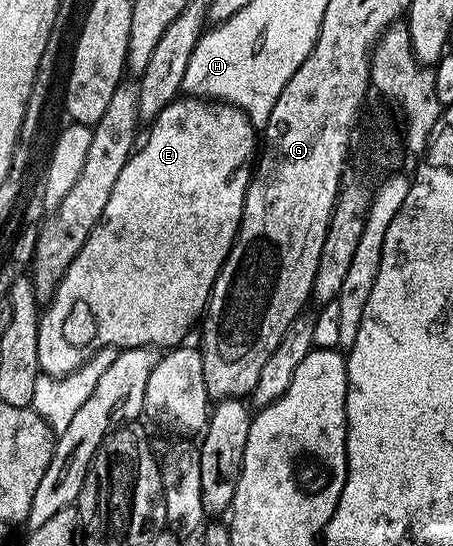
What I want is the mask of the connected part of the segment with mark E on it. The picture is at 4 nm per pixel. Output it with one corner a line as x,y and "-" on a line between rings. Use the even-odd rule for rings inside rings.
177,97
170,105
160,110
158,117
151,120
149,127
152,128
149,129
148,136
145,139
143,136
138,150
128,158
126,165
122,165
122,173
118,173
118,181
114,184
114,190
110,192
110,201
106,201
106,209
102,209
102,217
98,225
94,225
90,237
86,237
86,245
78,249
78,257
70,261
62,281
56,287
56,292
51,299
47,300
43,308
38,329
38,361
43,374
69,375
71,371
81,367
95,351
103,347
123,349
157,345
164,349
175,348
185,342
184,334
195,323
197,326
205,314
214,281
230,253
232,242
236,240
236,234
240,228
240,218
250,178
249,172
240,170
248,162
249,166
257,154
258,131
248,120
248,114
233,103
209,101
203,97

